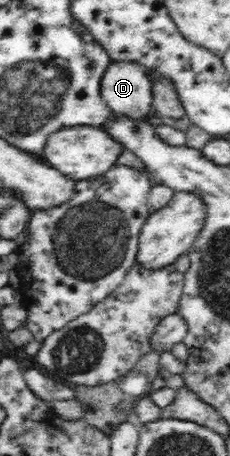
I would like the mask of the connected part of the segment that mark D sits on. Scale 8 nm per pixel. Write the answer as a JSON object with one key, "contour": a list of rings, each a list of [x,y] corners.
{"contour":[[[111,60],[101,77],[100,95],[112,111],[136,118],[152,115],[151,83],[141,63]]]}

